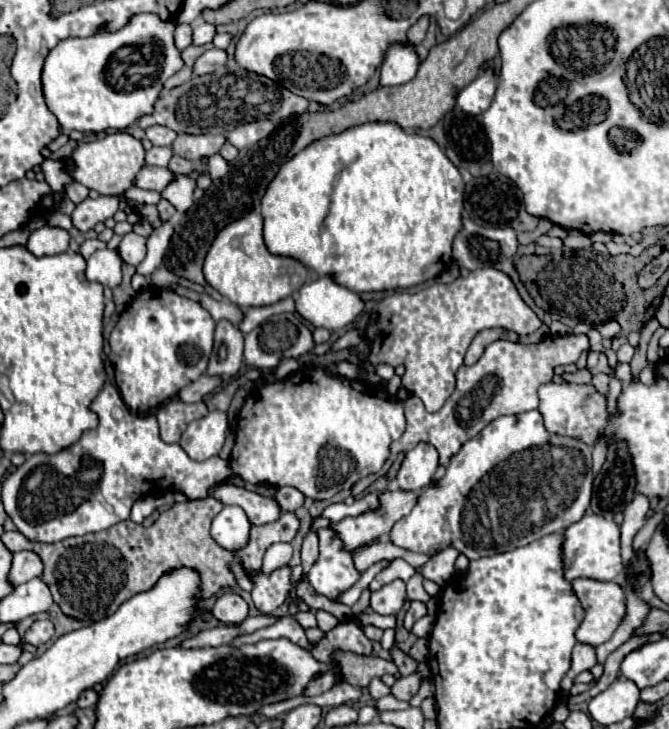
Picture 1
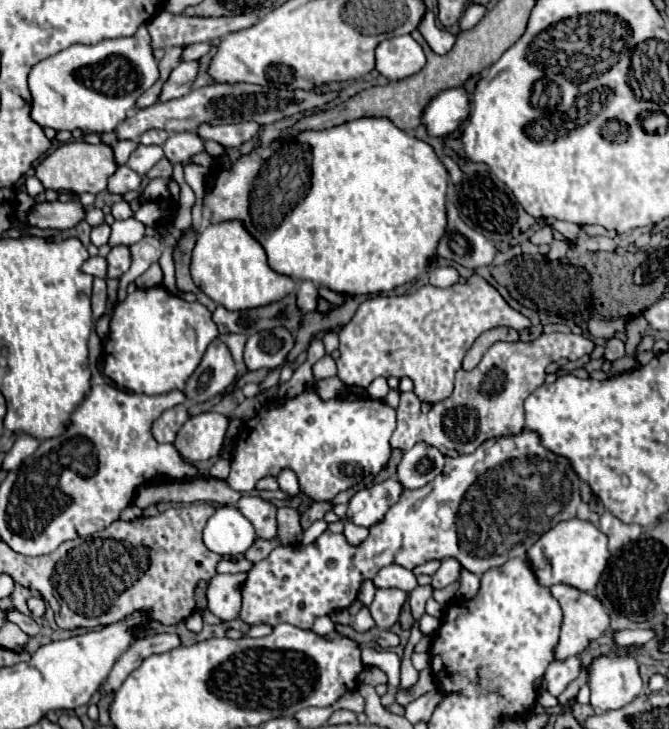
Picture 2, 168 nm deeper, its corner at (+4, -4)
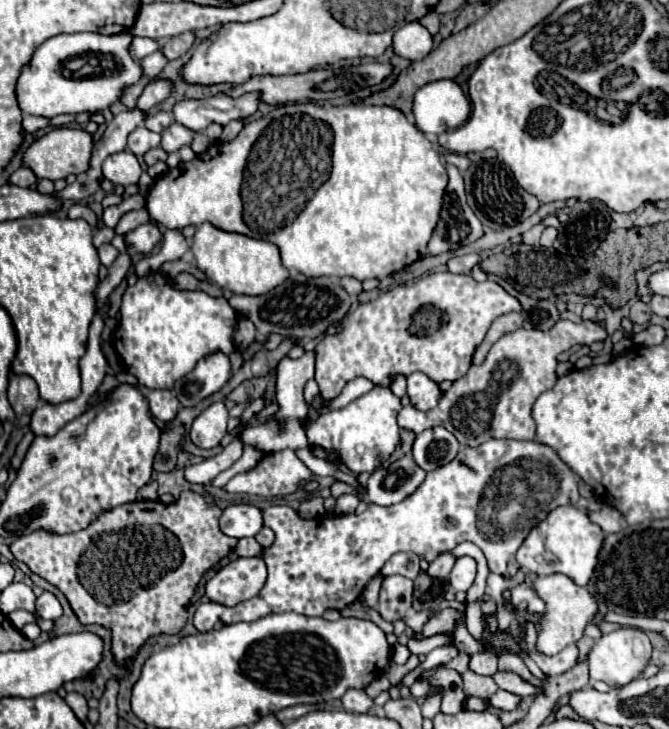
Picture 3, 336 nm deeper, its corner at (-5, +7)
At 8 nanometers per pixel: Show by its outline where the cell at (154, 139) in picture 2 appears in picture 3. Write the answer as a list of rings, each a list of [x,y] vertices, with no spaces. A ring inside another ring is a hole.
[[[160,110],[160,112],[156,112],[156,114],[150,114],[150,116],[146,118],[144,126],[146,126],[148,130],[152,130],[152,132],[162,132],[164,128],[170,126],[170,122],[172,122],[170,114],[164,112],[164,110]]]

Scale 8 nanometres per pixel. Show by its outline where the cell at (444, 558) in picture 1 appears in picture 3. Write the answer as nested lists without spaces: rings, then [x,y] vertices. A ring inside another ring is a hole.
[[[470,556],[458,558],[452,574],[450,574],[450,584],[456,592],[466,592],[476,578],[476,560]]]

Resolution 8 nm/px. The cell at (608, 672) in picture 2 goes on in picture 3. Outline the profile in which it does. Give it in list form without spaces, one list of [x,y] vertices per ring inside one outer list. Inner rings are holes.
[[[618,628],[614,632],[602,634],[588,654],[590,678],[602,680],[612,686],[626,686],[628,682],[632,682],[636,676],[642,674],[642,670],[650,660],[650,654],[652,654],[650,640],[640,628]]]

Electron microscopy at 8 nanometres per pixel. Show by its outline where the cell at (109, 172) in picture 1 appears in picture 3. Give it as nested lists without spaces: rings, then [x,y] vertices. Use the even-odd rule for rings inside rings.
[[[52,128],[48,134],[32,142],[24,154],[22,154],[22,166],[30,168],[36,178],[48,178],[58,180],[66,178],[68,174],[80,174],[90,166],[90,154],[92,154],[92,136],[84,132],[82,128]]]

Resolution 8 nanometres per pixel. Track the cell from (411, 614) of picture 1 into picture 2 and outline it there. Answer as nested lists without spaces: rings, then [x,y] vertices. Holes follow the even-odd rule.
[[[431,585],[415,587],[415,589],[409,593],[411,613],[413,613],[413,619],[415,619],[415,621],[425,613],[425,603],[427,603],[427,599],[431,597],[431,593],[433,593],[433,587],[431,587]]]

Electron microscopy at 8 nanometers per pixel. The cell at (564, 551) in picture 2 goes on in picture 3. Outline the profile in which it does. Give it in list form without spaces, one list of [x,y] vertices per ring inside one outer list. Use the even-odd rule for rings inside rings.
[[[562,506],[562,508],[554,508],[546,516],[546,520],[542,520],[530,530],[530,536],[526,536],[526,540],[516,552],[516,560],[528,572],[534,572],[538,576],[560,572],[566,574],[574,584],[586,586],[594,572],[598,552],[602,548],[602,540],[604,540],[602,528],[592,524],[584,510],[576,506]]]

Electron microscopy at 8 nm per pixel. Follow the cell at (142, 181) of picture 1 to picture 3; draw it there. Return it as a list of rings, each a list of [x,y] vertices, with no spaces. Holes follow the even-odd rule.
[[[124,150],[124,152],[110,154],[104,160],[102,174],[104,174],[104,178],[108,178],[114,184],[130,186],[130,184],[138,182],[140,174],[142,174],[142,168],[140,168],[138,158],[130,150]]]

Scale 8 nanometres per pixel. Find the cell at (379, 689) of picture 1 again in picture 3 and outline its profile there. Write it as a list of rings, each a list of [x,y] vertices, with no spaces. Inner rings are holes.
[[[416,680],[416,682],[412,684],[412,696],[414,696],[414,698],[424,698],[424,696],[428,696],[432,690],[434,690],[434,688],[430,686],[428,680]]]

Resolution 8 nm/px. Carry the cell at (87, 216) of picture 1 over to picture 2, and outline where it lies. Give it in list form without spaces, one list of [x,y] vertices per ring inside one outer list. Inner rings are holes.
[[[73,199],[67,203],[55,201],[55,203],[41,203],[35,205],[29,213],[29,225],[39,227],[39,229],[71,229],[77,223],[85,219],[85,209],[83,205]]]

